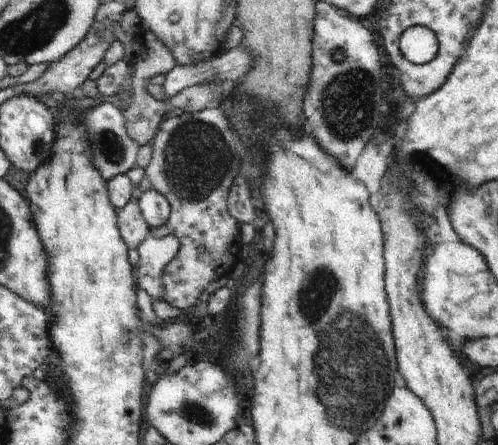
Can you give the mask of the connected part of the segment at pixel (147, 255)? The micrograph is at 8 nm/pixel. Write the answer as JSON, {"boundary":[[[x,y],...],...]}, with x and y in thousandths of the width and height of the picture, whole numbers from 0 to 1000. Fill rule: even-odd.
{"boundary":[[[297,526],[297,535],[277,553],[281,589],[267,604],[277,647],[293,654],[313,674],[329,670],[325,616],[335,593],[353,580],[359,546],[349,530],[313,535]]]}

